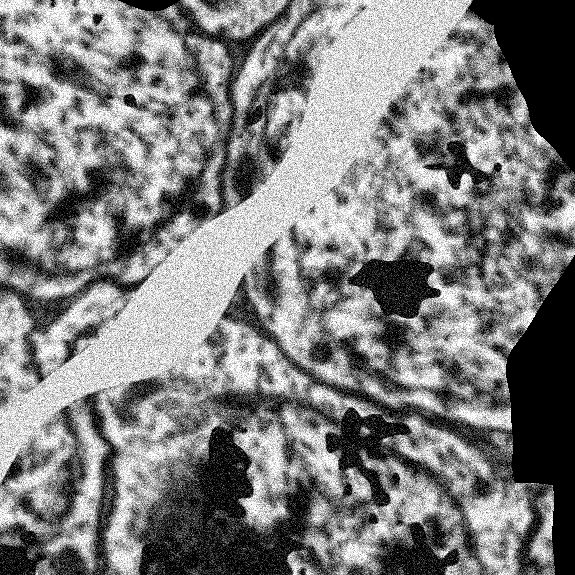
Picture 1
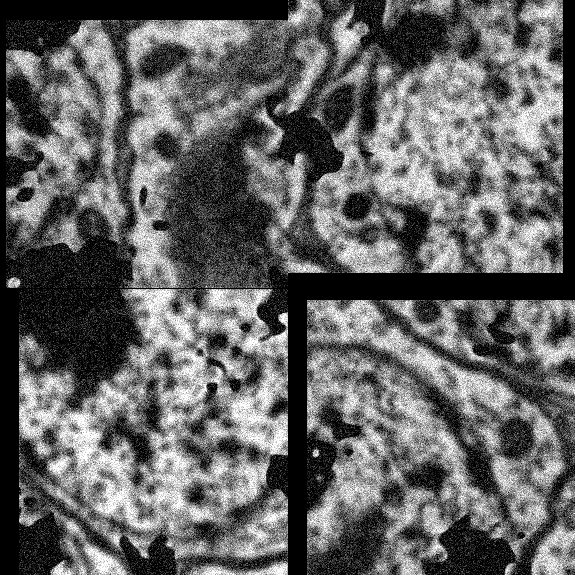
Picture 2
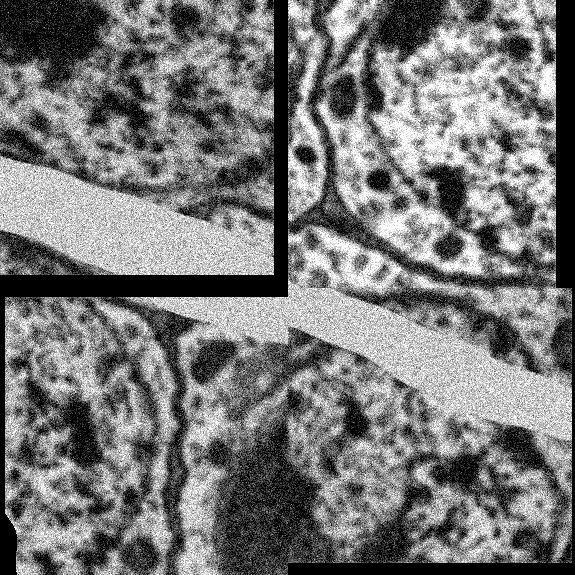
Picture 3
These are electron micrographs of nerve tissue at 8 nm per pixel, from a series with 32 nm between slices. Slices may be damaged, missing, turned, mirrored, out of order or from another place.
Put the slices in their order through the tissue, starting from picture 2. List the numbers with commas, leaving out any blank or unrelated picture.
2, 3, 1

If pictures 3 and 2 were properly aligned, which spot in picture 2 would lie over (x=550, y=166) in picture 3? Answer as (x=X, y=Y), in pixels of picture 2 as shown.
(x=508, y=217)

